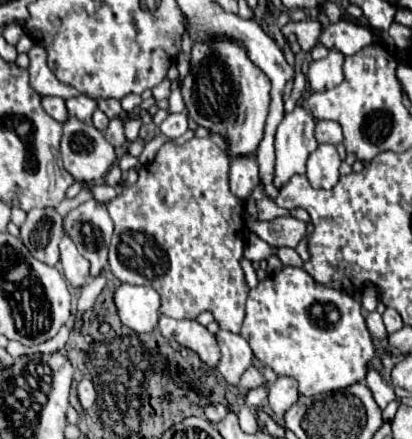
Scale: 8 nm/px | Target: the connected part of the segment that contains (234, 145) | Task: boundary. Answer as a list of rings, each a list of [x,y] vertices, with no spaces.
[[[203,42],[191,50],[191,70],[183,80],[183,100],[195,122],[221,138],[229,136],[229,152],[233,156],[249,156],[257,152],[263,138],[265,118],[271,102],[271,82],[249,62],[245,50],[237,42]]]

